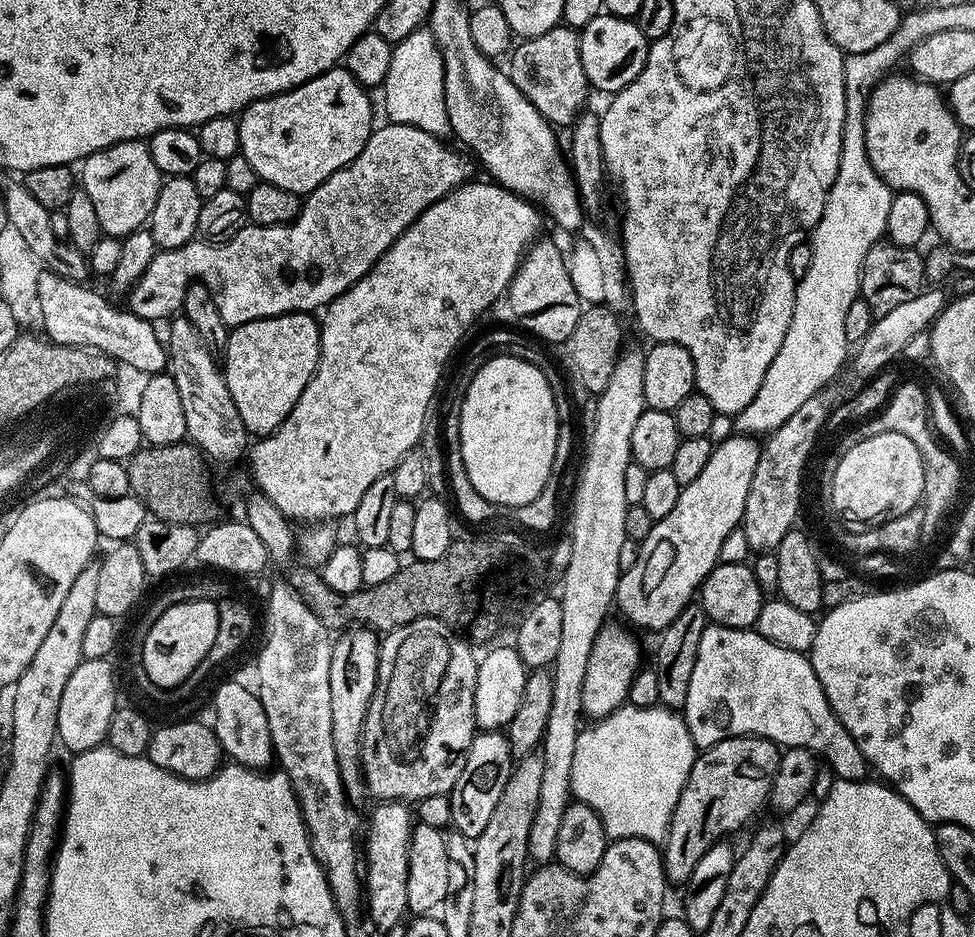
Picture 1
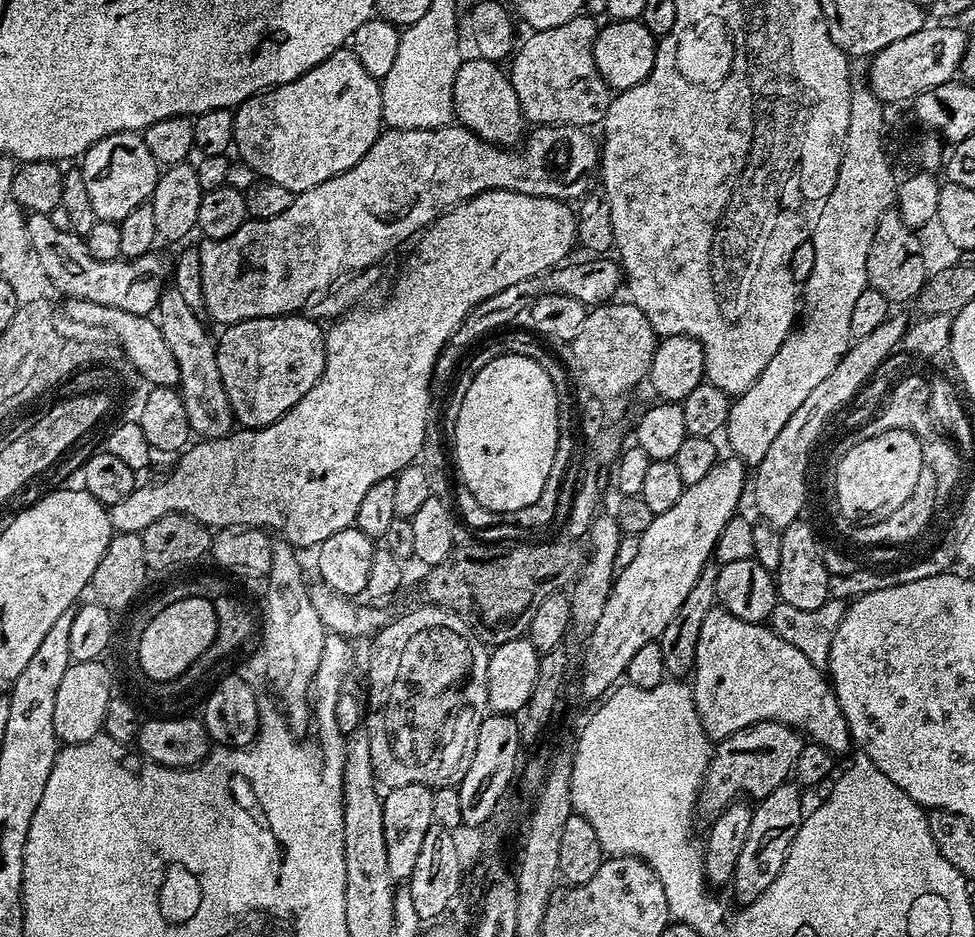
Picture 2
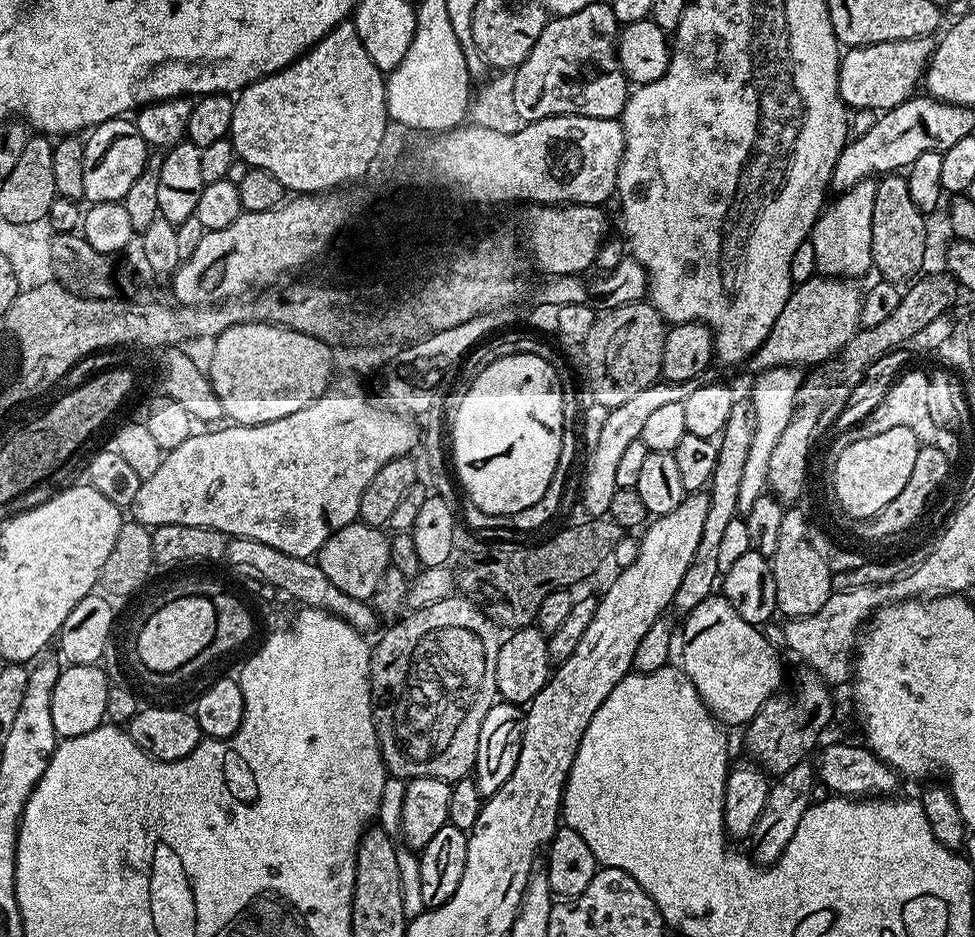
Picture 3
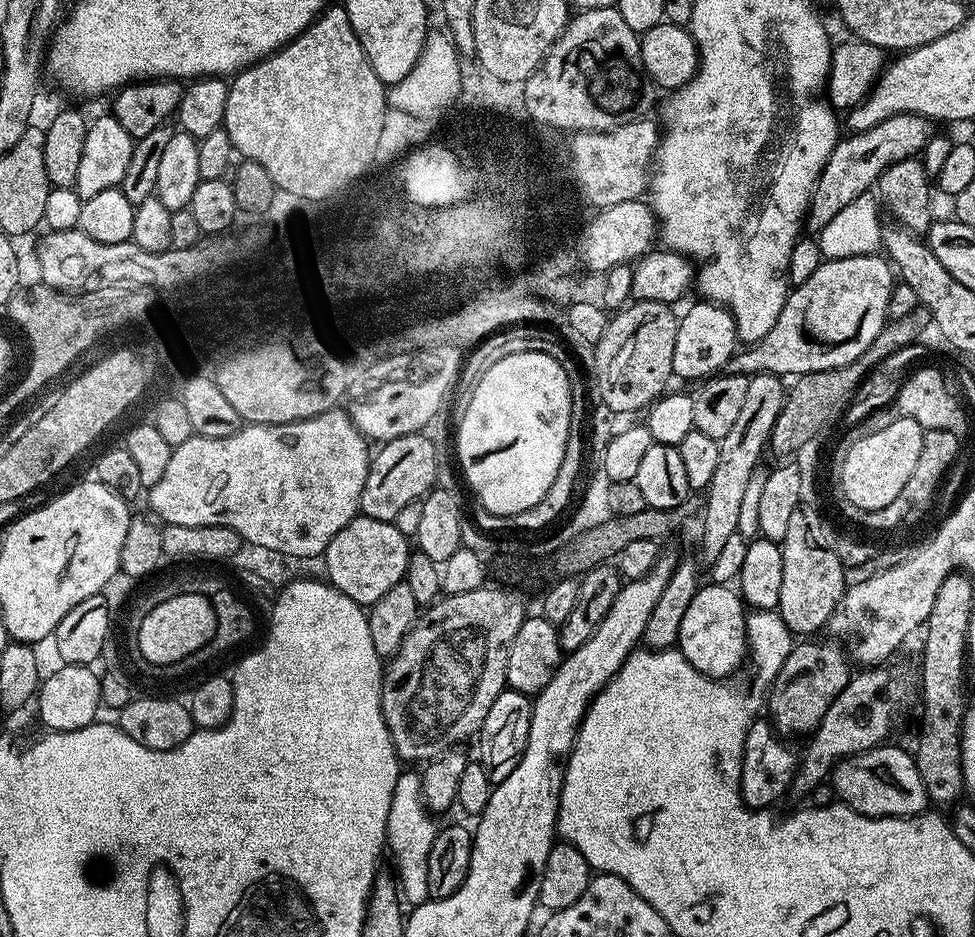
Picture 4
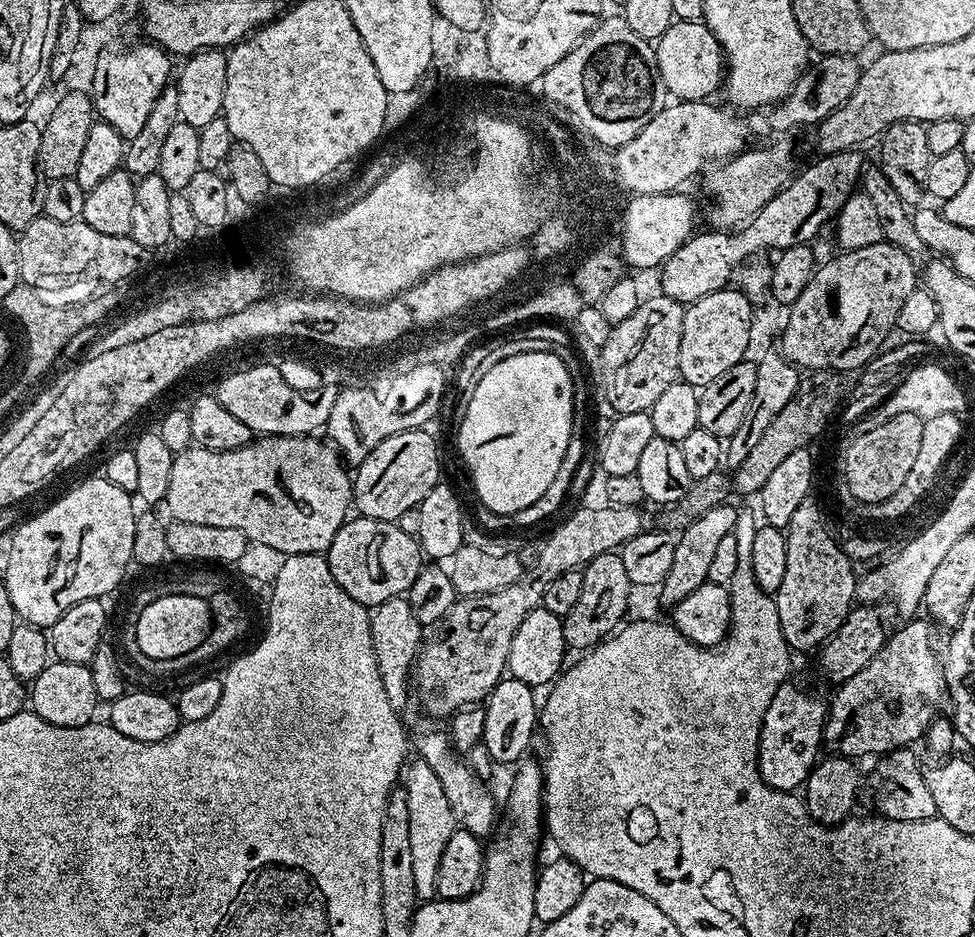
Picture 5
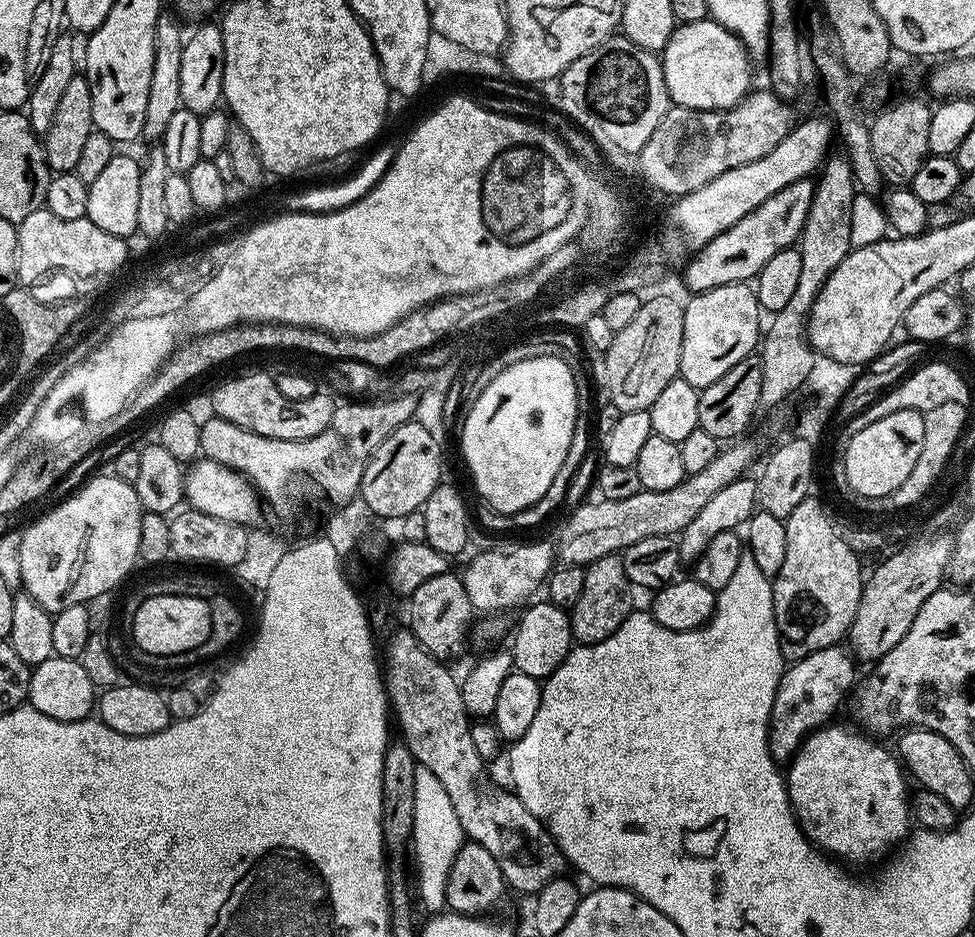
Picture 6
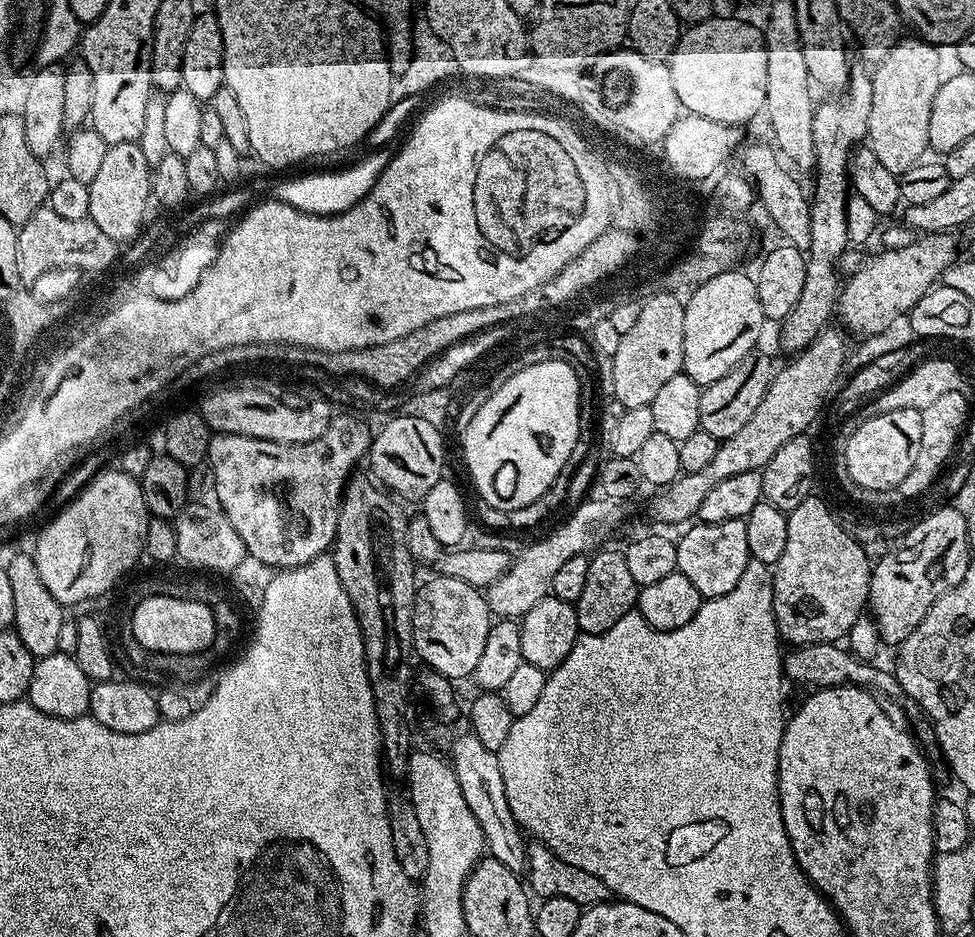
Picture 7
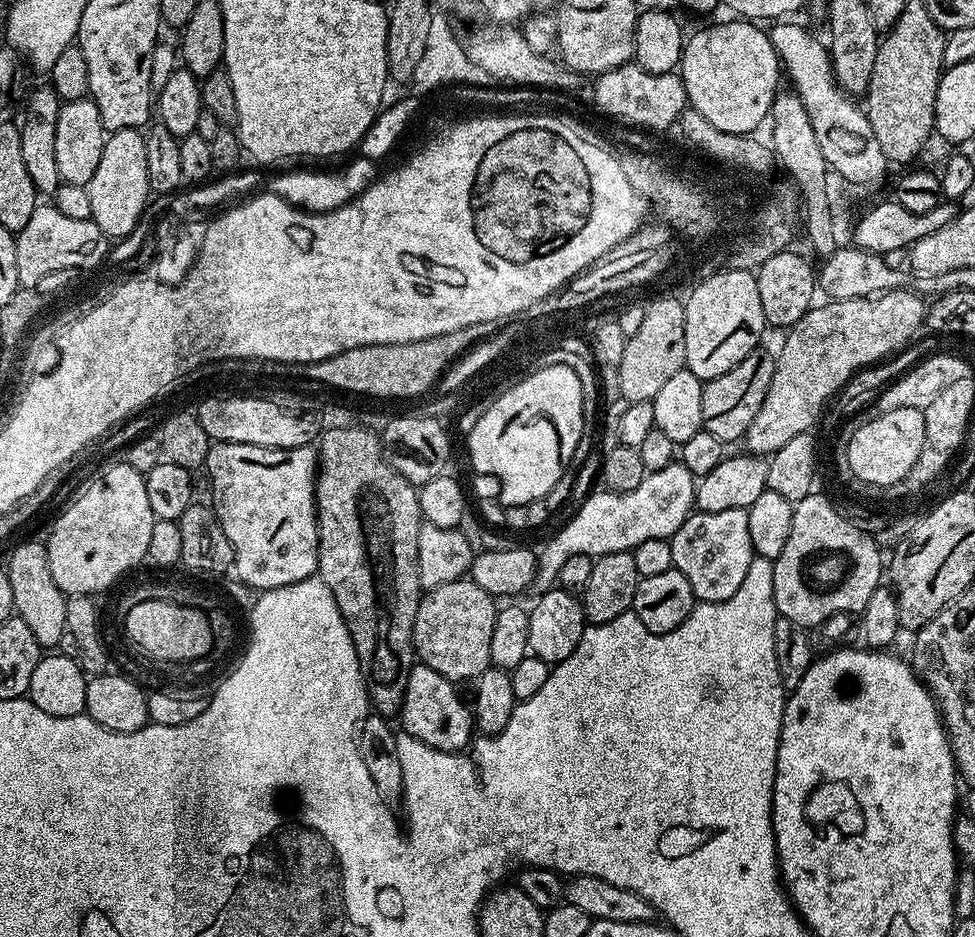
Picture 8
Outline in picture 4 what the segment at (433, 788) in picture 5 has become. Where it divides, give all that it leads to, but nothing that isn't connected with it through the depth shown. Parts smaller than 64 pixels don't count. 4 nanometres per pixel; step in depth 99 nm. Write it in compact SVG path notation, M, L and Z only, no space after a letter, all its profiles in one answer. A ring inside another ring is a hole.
M401 771L398 782L394 786L394 796L390 798L390 812L386 818L386 848L392 851L392 860L396 863L394 875L398 881L400 895L409 905L429 903L430 882L426 882L426 874L430 870L430 846L434 846L434 838L438 824L432 820L420 797L420 772Z

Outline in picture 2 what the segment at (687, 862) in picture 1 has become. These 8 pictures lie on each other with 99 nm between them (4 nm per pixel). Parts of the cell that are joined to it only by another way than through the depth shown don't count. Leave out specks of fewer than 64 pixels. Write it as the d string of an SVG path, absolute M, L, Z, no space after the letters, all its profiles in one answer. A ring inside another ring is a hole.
M763 720L757 724L746 726L715 745L712 758L708 762L708 769L704 775L704 781L700 787L698 801L699 815L714 818L726 806L737 803L741 798L758 802L770 794L770 790L778 790L793 775L798 754L802 754L806 740L797 729L788 727L787 724L779 724L777 720Z

